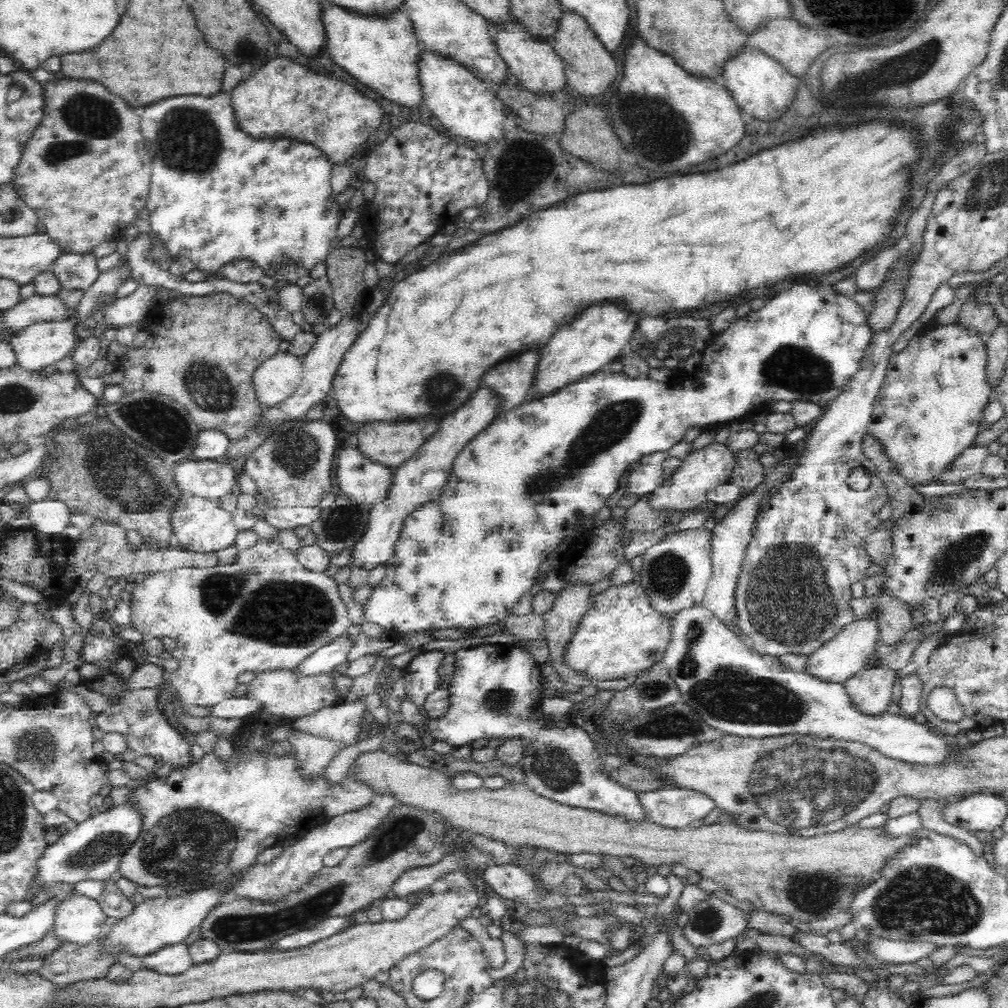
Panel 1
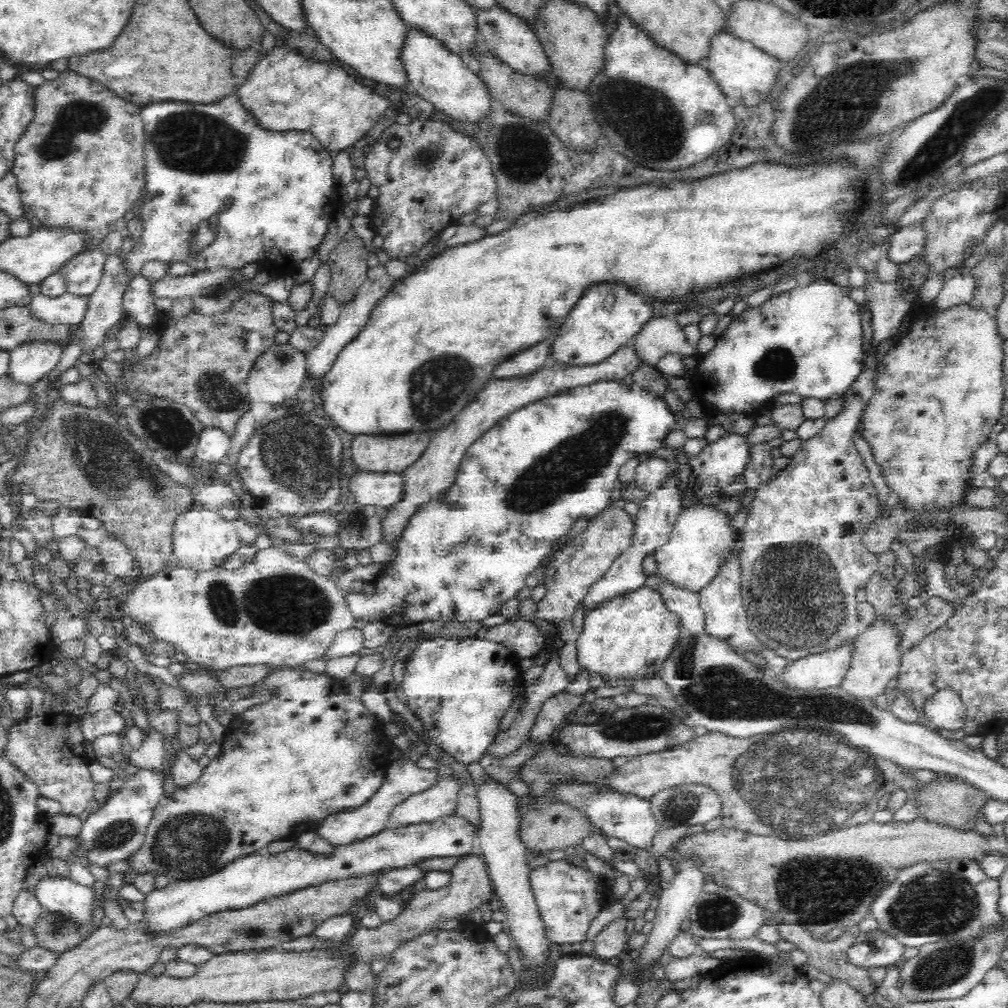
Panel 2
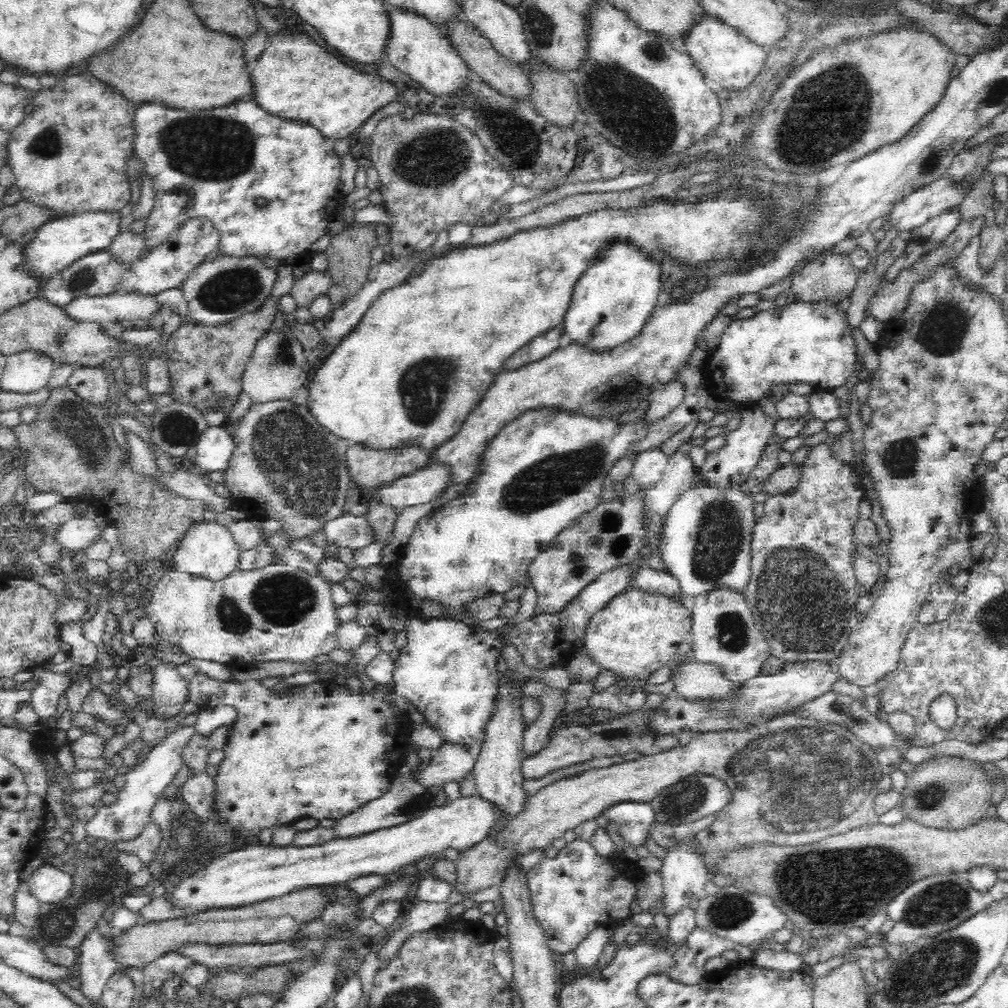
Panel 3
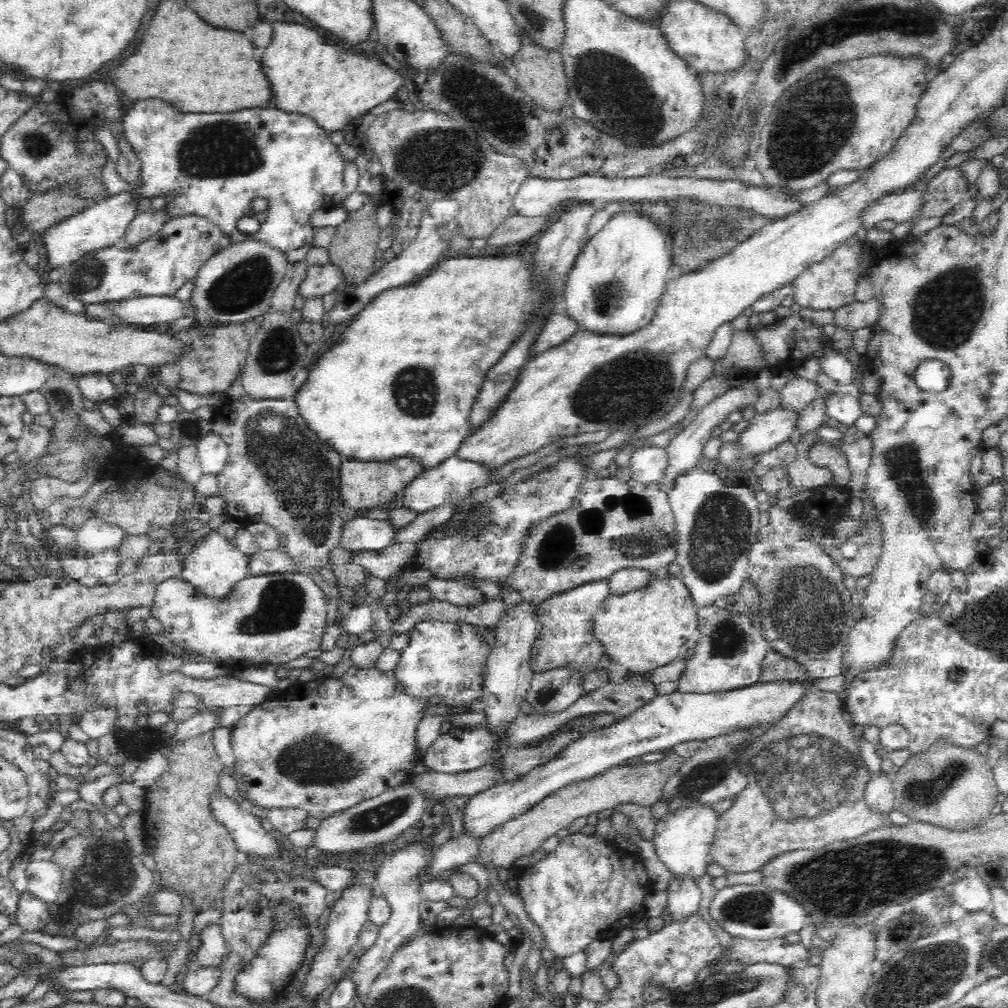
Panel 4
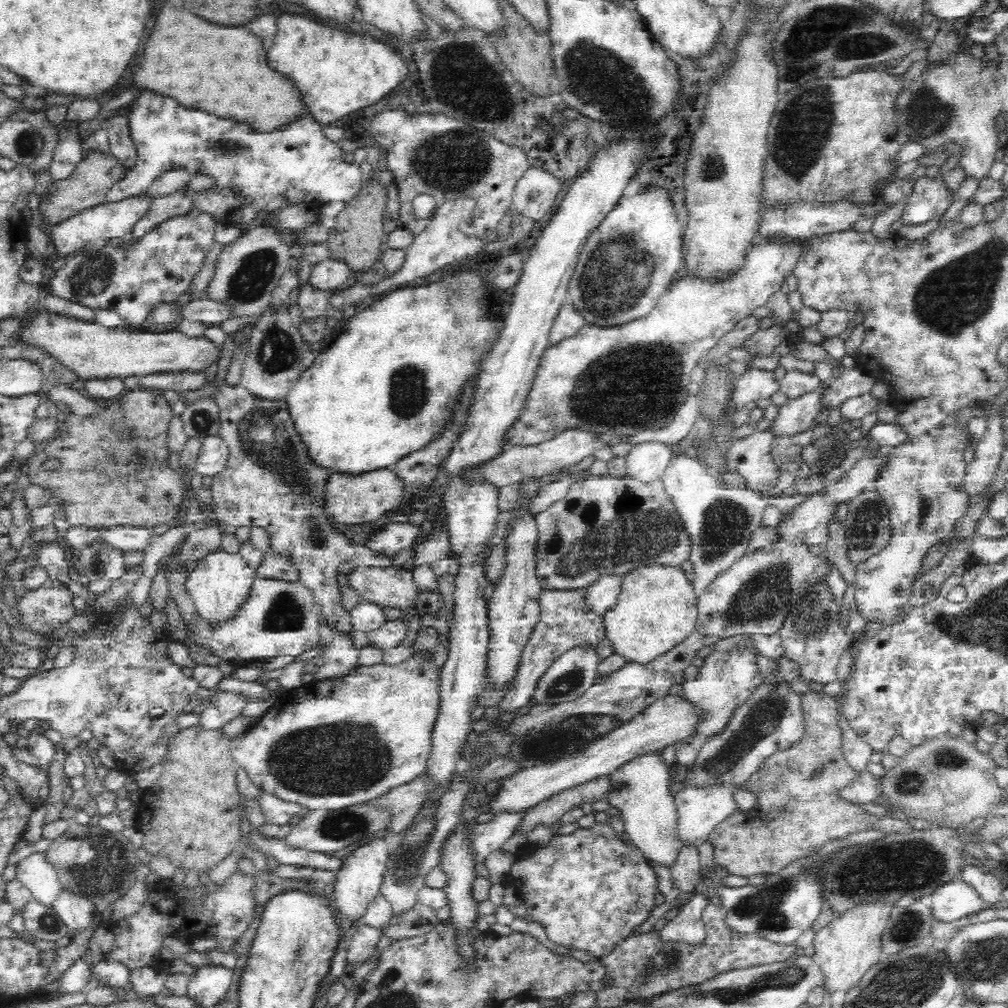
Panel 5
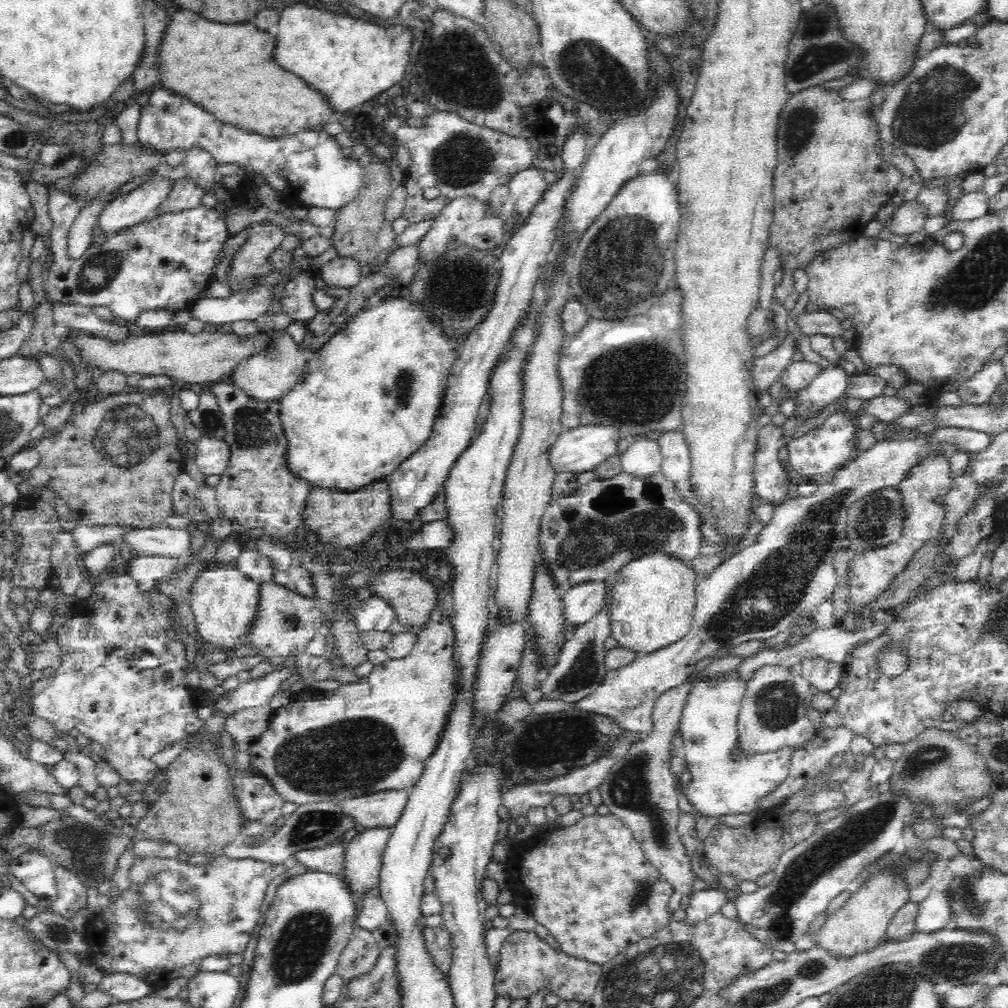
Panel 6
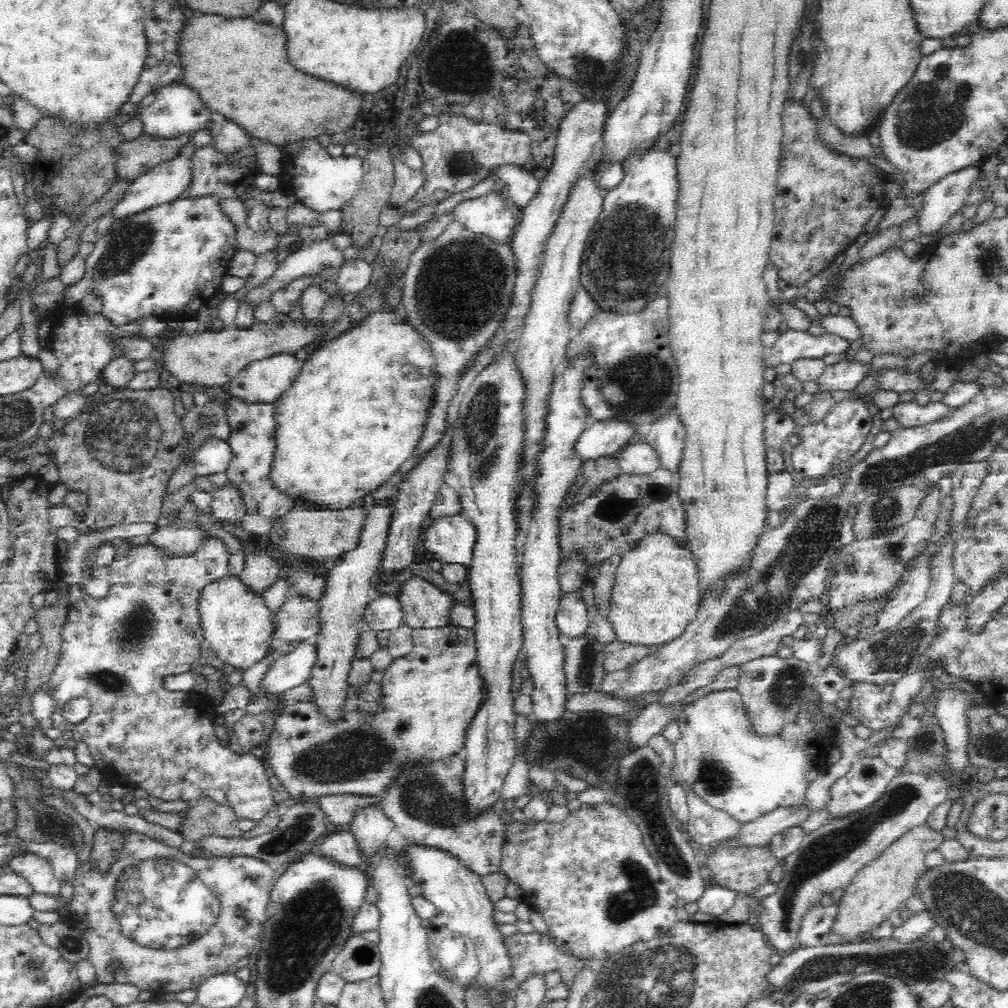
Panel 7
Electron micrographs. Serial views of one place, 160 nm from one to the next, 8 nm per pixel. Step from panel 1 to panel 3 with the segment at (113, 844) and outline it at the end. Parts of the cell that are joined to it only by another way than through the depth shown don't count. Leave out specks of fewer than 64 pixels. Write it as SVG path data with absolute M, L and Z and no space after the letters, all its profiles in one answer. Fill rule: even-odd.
M195 725L178 726L170 731L162 740L152 747L152 750L143 755L139 765L127 770L125 774L125 784L122 790L116 792L117 798L114 803L97 807L97 812L86 823L86 833L95 846L100 844L114 844L117 840L130 840L137 837L140 831L149 823L153 807L162 794L163 790L172 782L174 776L182 768L182 748L188 744L193 734L196 734ZM104 814L113 814L116 820L104 822Z

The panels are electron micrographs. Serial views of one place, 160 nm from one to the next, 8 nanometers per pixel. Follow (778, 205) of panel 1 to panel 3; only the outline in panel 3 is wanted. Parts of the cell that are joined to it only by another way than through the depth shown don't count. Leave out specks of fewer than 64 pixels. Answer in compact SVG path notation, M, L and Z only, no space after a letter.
M728 196L720 200L706 202L696 208L676 208L676 206L664 206L658 204L654 208L638 210L632 214L624 214L627 210L600 210L590 212L572 220L566 220L562 224L556 224L552 228L536 228L528 232L518 232L508 240L500 240L490 244L490 246L470 247L468 250L454 250L443 256L425 263L424 270L416 277L408 279L404 284L390 288L382 292L377 299L370 305L370 308L364 313L360 322L334 347L332 352L322 362L322 366L316 370L312 384L308 386L308 413L330 434L334 434L340 440L346 440L352 446L346 452L346 466L348 466L348 479L354 482L362 492L377 492L386 484L396 482L403 476L413 474L415 471L426 467L430 460L430 454L441 448L444 443L461 432L462 426L466 423L466 418L470 412L482 401L482 396L490 390L491 385L495 382L496 376L503 371L503 364L519 348L522 348L529 340L535 336L560 325L563 322L564 313L570 304L572 296L572 286L578 280L578 276L586 270L590 260L598 256L598 252L610 241L618 239L618 236L628 236L636 244L652 250L668 250L672 256L678 256L684 262L702 262L710 260L714 256L720 256L728 252L730 248L742 248L746 240L752 234L752 226L756 224L758 216L762 214L760 208L754 204L748 204L744 198Z

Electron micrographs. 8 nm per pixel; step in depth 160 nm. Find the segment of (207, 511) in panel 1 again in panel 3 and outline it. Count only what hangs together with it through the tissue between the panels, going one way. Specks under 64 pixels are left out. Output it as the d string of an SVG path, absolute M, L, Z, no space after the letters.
M218 522L198 524L178 542L176 552L173 553L170 568L184 572L196 578L205 578L210 582L218 582L230 576L238 569L241 550L236 545L228 527Z

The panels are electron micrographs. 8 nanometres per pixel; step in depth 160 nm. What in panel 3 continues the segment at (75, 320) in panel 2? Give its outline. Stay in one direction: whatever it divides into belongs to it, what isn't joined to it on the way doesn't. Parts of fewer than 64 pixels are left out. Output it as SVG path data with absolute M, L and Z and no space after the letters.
M120 292L106 296L78 296L63 308L78 322L96 322L106 327L116 321L127 325L134 320L148 322L162 310L162 303L156 295Z

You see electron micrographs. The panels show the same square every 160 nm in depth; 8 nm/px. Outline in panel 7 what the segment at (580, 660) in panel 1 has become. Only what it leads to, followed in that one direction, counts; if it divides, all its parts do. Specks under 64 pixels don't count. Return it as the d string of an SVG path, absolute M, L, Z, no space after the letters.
M654 532L640 538L621 556L611 588L606 618L612 624L616 639L623 643L644 644L650 648L679 637L697 616L700 604L697 566L690 549L674 536Z

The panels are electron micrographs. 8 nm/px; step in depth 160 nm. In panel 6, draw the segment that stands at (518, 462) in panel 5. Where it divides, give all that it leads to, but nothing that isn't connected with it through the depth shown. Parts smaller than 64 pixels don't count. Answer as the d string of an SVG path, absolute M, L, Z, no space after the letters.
M590 424L565 430L553 444L552 451L550 452L550 465L555 471L555 475L567 472L578 475L582 472L594 471L598 464L601 464L610 456L618 454L617 444L621 438L619 429L610 425L598 424L596 426Z

